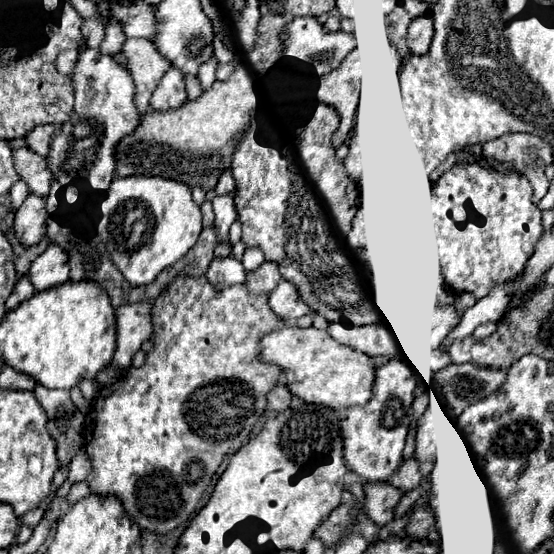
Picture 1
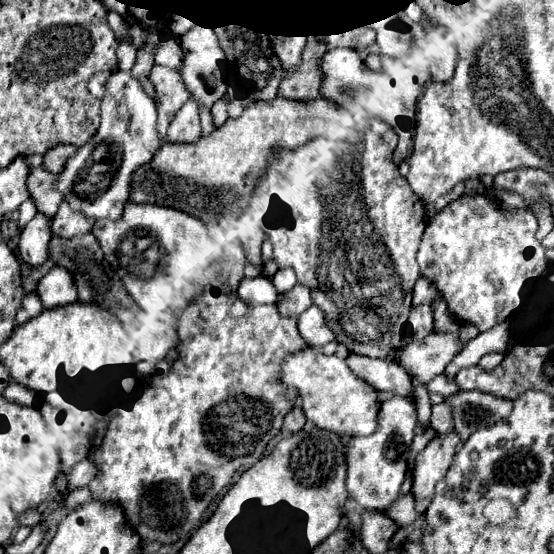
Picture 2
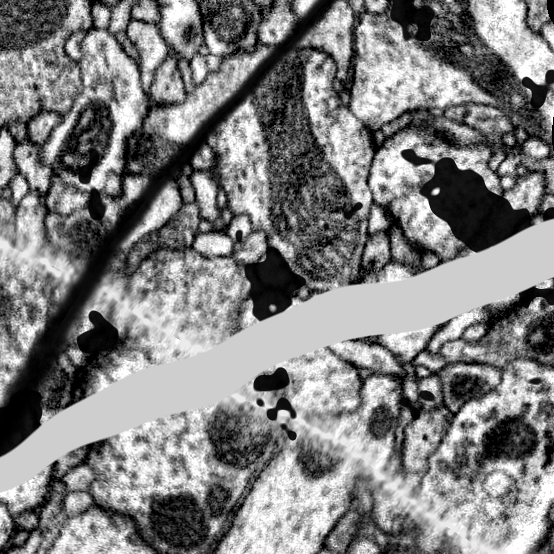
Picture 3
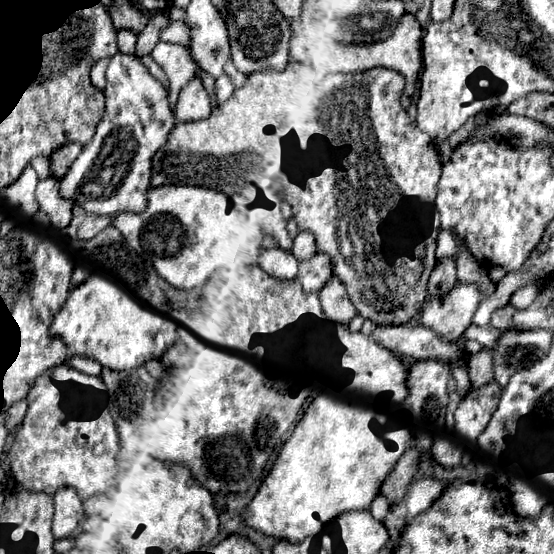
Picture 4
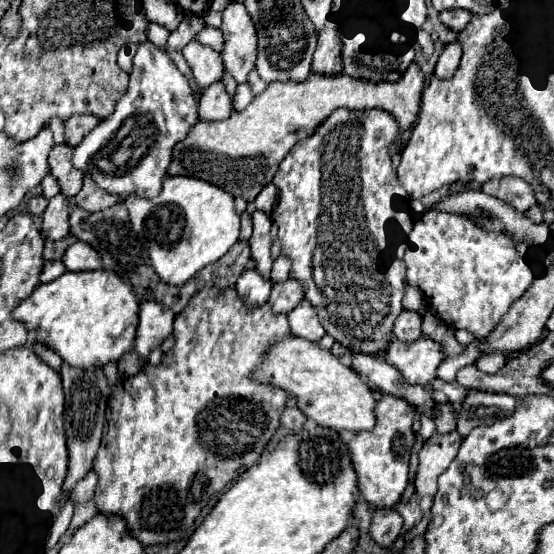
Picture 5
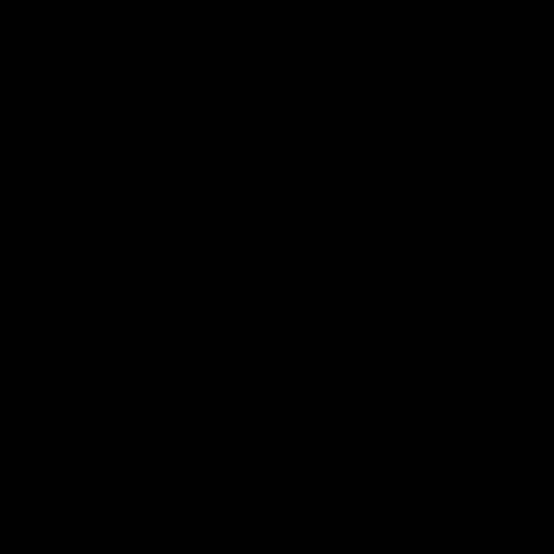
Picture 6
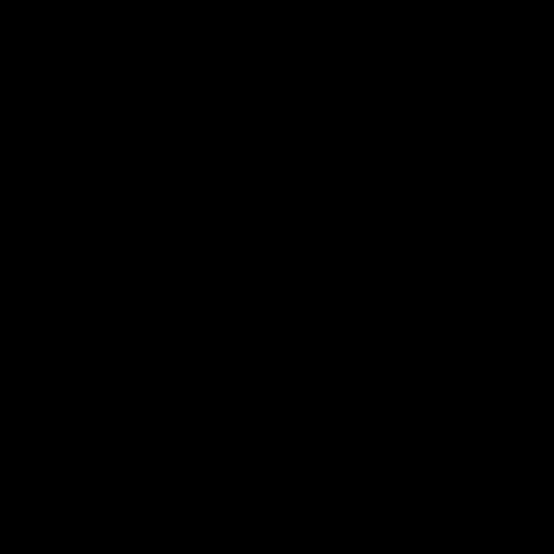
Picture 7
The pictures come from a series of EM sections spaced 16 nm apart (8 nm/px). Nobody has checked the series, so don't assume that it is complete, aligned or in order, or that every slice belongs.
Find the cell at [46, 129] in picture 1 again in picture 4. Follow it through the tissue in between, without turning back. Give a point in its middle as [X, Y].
[61, 159]

